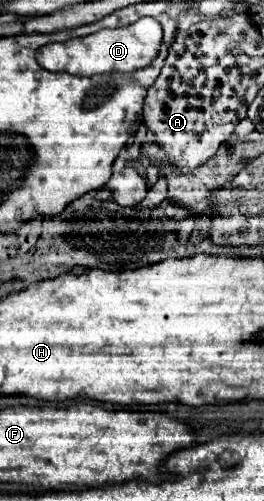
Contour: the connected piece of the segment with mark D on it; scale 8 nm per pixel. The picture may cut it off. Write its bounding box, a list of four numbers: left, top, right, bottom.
[34,16,164,76]

